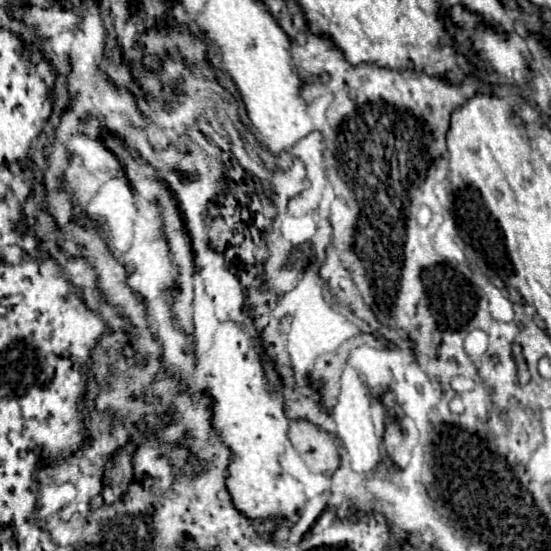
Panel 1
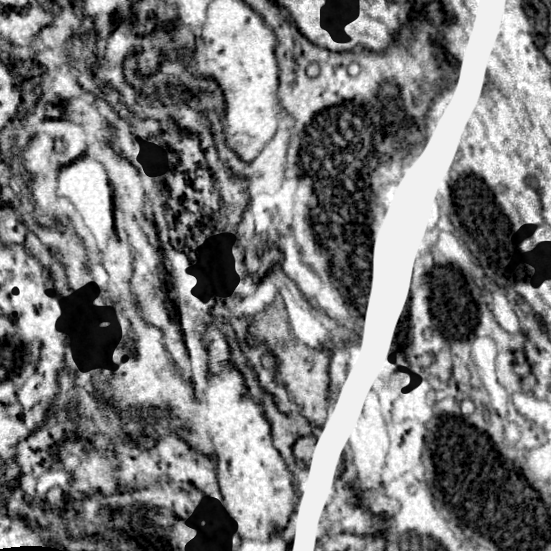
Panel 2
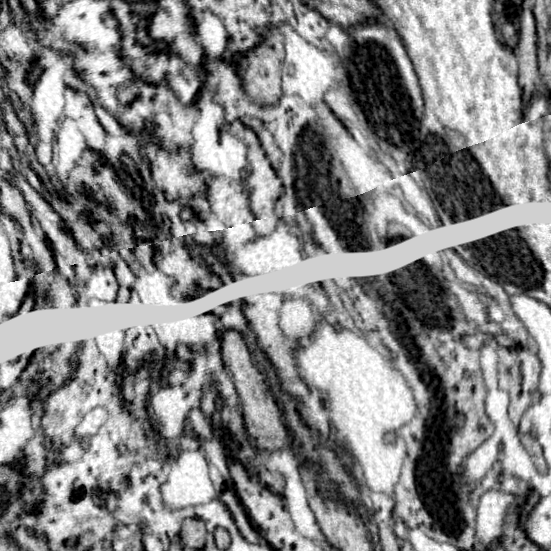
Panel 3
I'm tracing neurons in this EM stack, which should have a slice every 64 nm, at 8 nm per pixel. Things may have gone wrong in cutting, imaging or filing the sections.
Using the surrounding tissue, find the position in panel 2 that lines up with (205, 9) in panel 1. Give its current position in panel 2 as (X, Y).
(206, 10)

